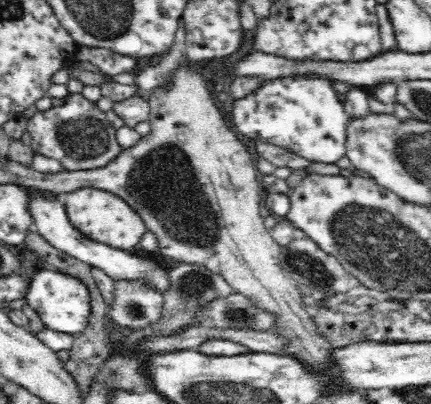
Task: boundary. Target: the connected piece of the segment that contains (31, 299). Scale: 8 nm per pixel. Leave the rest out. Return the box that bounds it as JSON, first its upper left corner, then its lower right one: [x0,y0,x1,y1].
[26,268,90,336]

